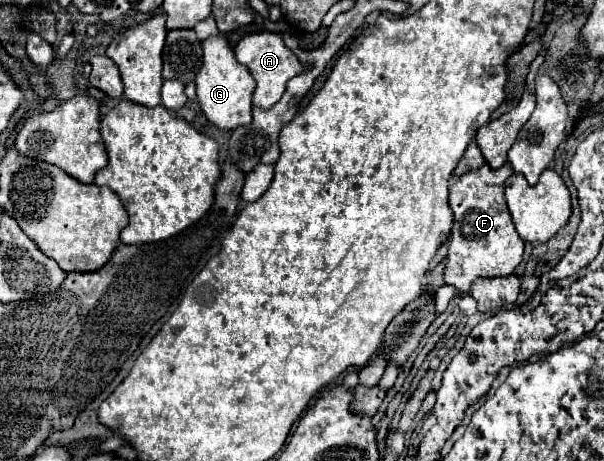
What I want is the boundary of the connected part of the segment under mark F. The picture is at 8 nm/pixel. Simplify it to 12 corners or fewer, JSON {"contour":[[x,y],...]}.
{"contour":[[509,163],[451,185],[443,281],[465,295],[523,257],[505,203]]}

